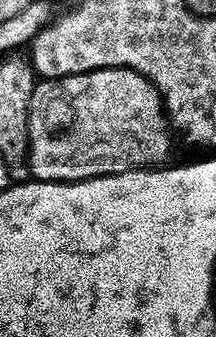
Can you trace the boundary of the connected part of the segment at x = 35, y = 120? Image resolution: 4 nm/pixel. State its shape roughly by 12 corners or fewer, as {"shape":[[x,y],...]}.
{"shape":[[135,70],[35,85],[30,172],[87,182],[172,154]]}

